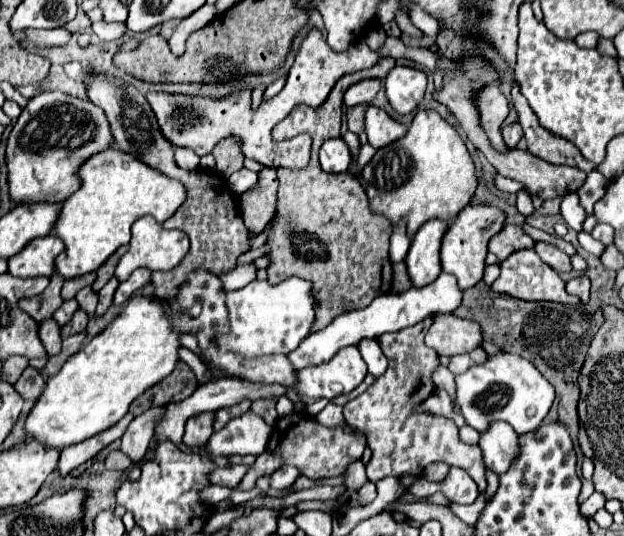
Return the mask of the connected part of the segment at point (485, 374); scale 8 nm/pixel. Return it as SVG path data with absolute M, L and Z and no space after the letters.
M507 352L489 356L485 364L473 366L467 372L459 374L455 378L455 384L461 414L465 416L465 422L479 432L485 432L489 422L493 420L509 422L517 434L535 430L555 402L553 384L545 380L545 376L529 360Z

